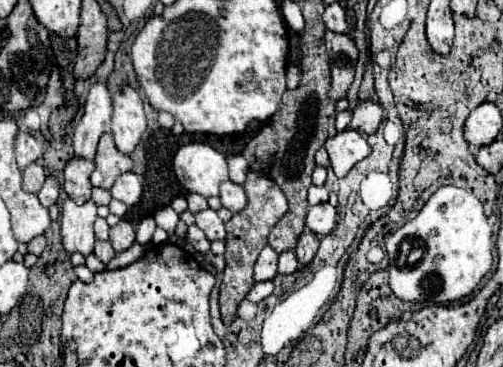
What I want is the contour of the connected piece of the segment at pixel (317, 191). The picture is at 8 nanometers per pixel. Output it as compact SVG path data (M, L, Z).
M310 186L308 202L310 202L310 206L320 204L320 202L328 202L328 190L324 186Z

